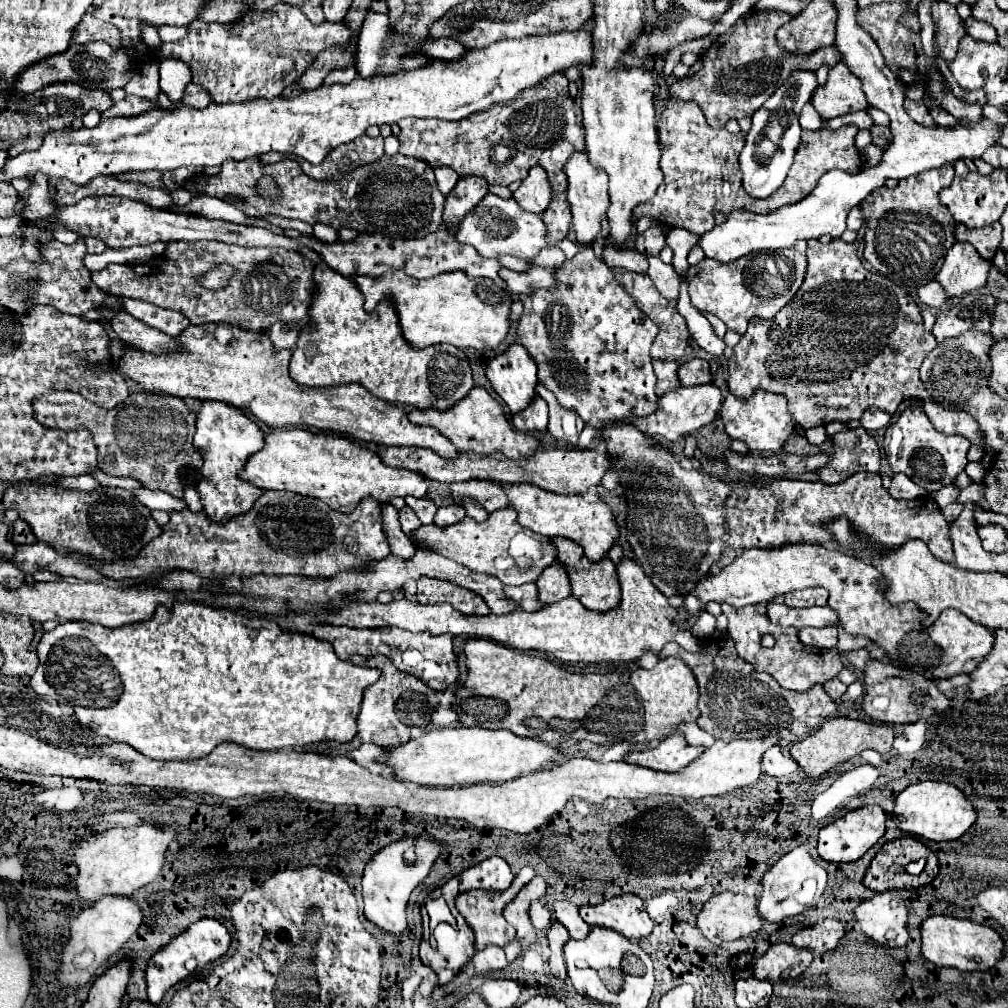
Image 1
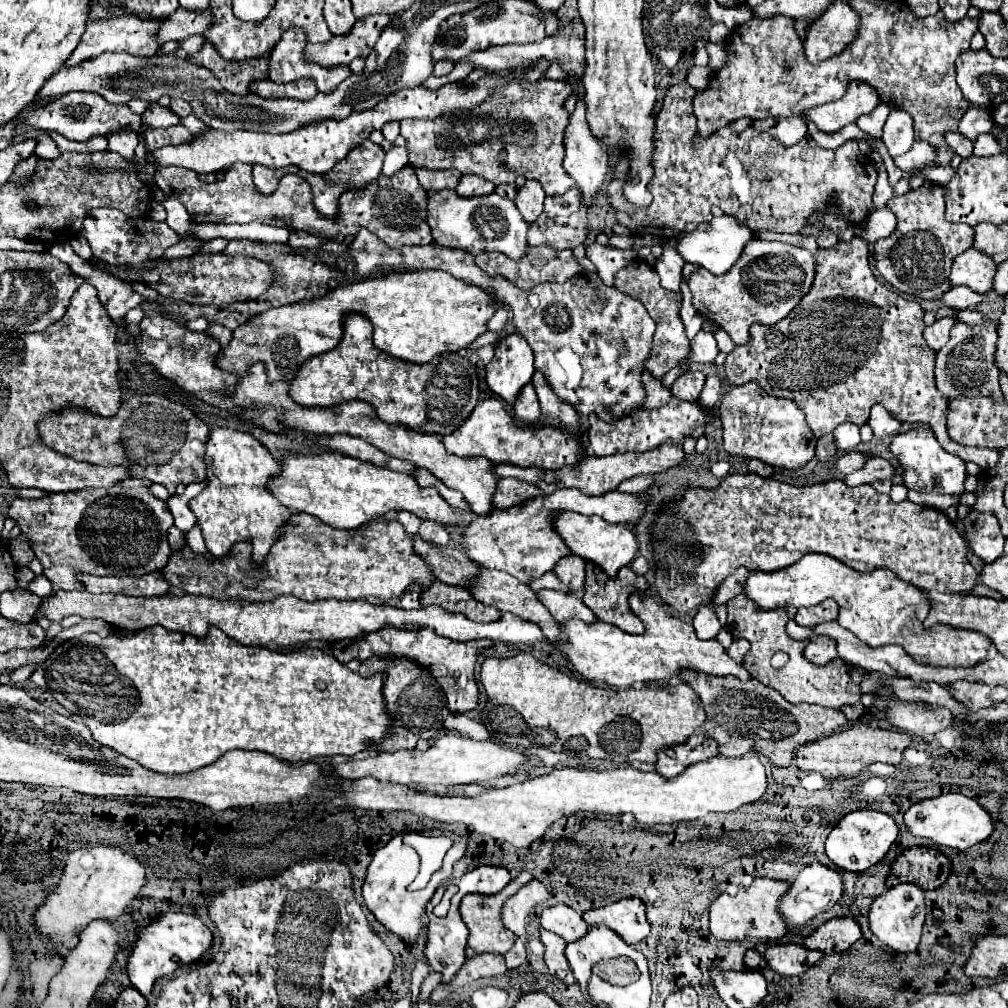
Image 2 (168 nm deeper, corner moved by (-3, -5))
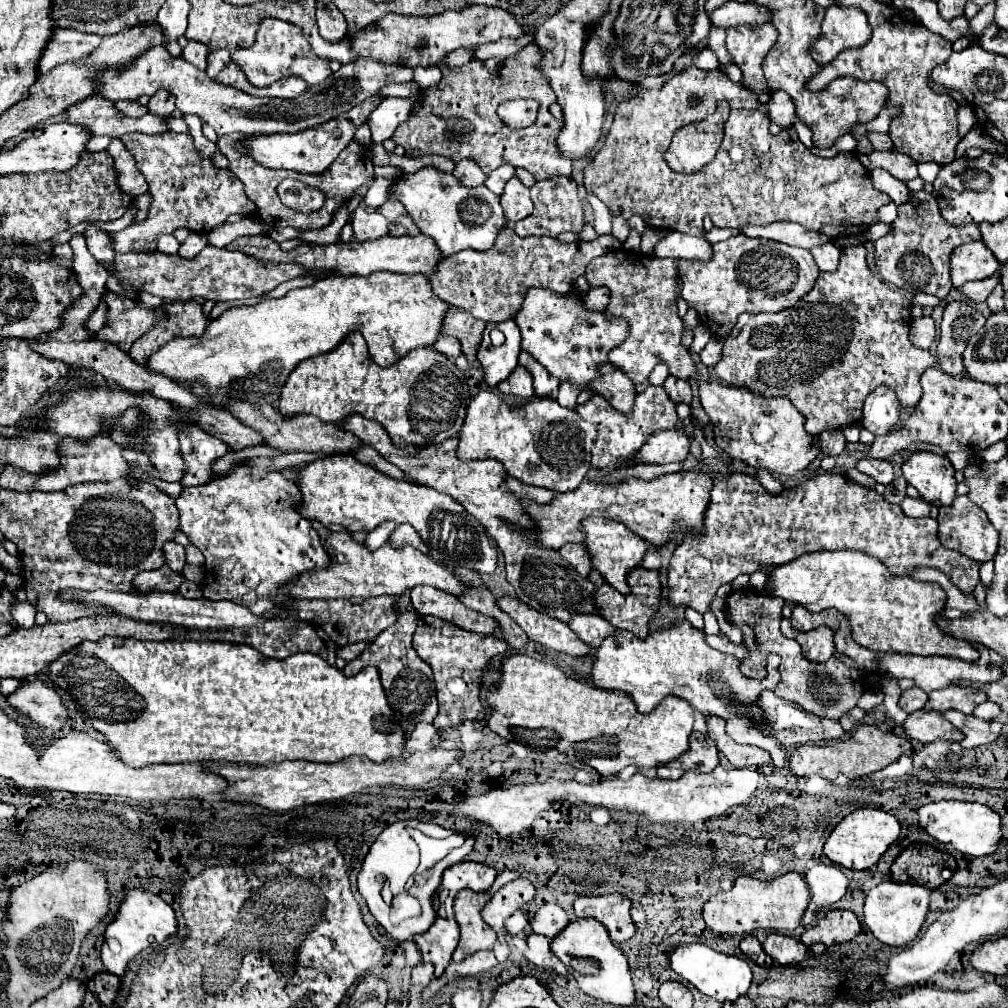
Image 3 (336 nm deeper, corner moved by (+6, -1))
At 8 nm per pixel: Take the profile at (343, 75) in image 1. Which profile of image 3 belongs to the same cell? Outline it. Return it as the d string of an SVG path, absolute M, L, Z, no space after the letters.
M277 18L263 20L257 30L255 44L249 48L237 50L235 54L231 54L231 58L233 58L233 62L239 64L239 68L245 72L247 80L253 86L269 86L281 78L289 78L289 76L299 76L309 86L315 86L331 74L329 60L313 54L311 46L307 44L307 40L301 34L301 28L291 22L277 20Z

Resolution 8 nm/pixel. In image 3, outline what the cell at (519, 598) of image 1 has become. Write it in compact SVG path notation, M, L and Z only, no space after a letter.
M573 614L569 620L569 628L589 646L599 646L605 636L615 634L617 630L599 614Z

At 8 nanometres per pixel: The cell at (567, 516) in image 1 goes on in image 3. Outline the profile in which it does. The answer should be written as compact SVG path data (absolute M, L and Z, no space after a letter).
M585 518L585 522L581 522L581 528L585 532L585 548L589 550L589 560L591 560L591 566L597 568L601 572L601 576L605 578L605 582L609 582L615 590L619 592L627 592L627 582L625 582L625 576L631 568L639 566L643 556L645 556L645 550L649 548L649 544L633 534L625 524L621 522L615 522L615 520L605 520L605 518Z

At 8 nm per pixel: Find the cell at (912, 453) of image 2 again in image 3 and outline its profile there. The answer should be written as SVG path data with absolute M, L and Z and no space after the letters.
M913 452L901 466L907 484L915 486L919 494L935 504L949 506L955 498L955 468L945 456L933 452Z

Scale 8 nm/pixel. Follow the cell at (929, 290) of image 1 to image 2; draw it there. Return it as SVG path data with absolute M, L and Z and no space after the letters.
M958 286L958 288L950 288L942 298L940 302L946 306L946 308L970 308L970 306L976 306L976 304L982 304L986 300L984 294L974 294L970 288L966 286Z

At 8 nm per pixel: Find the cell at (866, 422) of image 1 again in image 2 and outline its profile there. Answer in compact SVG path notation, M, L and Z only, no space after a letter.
M876 404L876 406L872 408L868 424L872 426L874 436L880 438L880 440L898 434L898 430L900 430L900 426L902 426L902 422L900 422L898 418L894 418L894 416L892 416L884 406L880 406L880 404Z

